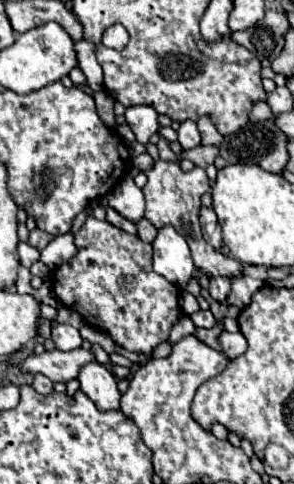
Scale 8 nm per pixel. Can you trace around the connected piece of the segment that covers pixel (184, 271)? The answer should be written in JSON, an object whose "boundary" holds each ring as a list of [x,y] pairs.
{"boundary":[[[161,228],[157,232],[153,242],[153,270],[179,288],[183,288],[195,272],[189,246],[173,228]]]}

